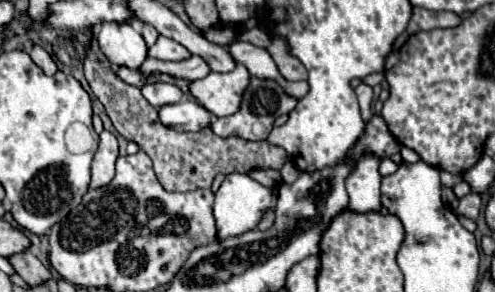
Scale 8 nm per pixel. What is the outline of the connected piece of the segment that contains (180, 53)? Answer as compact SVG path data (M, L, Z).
M160 35L158 41L148 49L148 57L160 59L160 61L182 61L190 57L190 51L186 47L182 47L180 43Z

